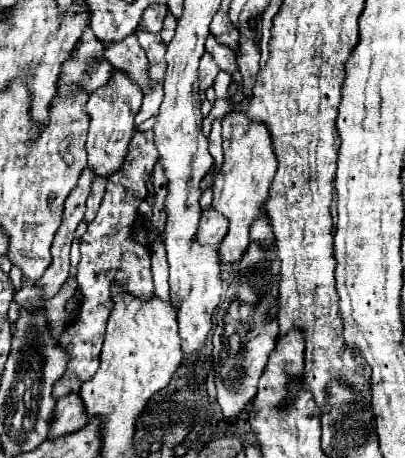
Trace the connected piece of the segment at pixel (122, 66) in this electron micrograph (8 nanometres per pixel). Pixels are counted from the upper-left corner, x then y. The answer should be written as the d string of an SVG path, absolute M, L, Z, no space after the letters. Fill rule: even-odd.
M134 33L128 35L124 43L110 43L110 45L106 43L106 55L108 55L108 61L114 65L114 69L126 73L132 81L136 81L136 85L144 93L152 89L150 77L148 77L148 59Z

